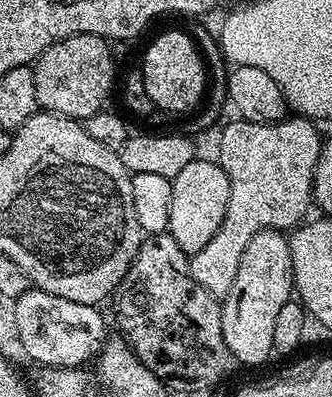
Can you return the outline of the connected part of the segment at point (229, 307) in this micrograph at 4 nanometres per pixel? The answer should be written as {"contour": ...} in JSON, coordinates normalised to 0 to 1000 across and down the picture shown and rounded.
{"contour":[[[786,579],[747,607],[723,647],[723,678],[711,678],[711,708],[699,728],[666,756],[675,869],[687,869],[696,897],[747,922],[765,924],[819,894],[819,836],[831,796],[855,768],[877,761],[886,730],[886,680],[873,605],[852,584]]]}

